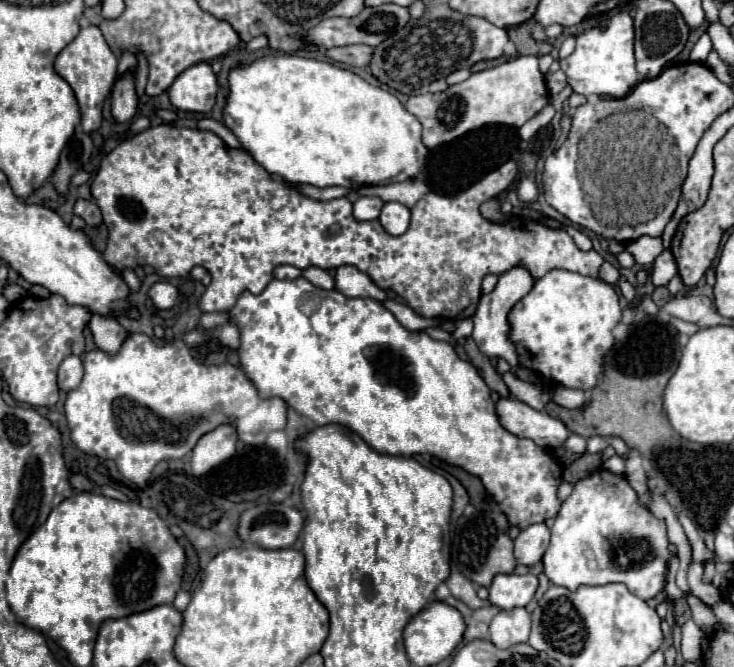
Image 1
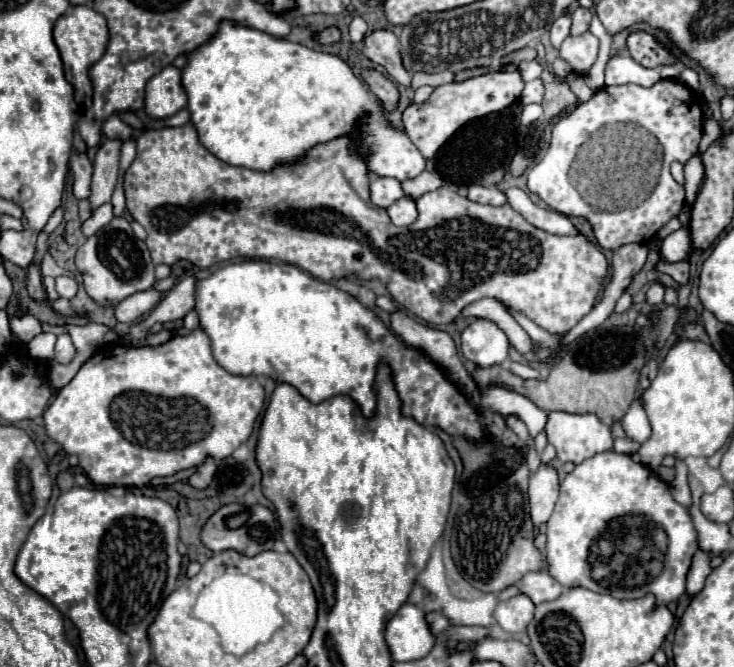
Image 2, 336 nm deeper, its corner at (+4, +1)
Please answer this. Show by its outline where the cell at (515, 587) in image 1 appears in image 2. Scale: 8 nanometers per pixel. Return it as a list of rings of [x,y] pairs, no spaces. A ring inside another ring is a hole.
[[[546,571],[526,573],[526,577],[522,577],[518,587],[520,587],[520,593],[528,595],[534,601],[534,605],[544,603],[544,601],[554,601],[562,593],[562,589],[564,589]]]

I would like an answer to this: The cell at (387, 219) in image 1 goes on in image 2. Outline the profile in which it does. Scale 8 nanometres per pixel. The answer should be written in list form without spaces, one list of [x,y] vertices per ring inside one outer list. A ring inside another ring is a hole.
[[[402,197],[402,199],[394,201],[394,205],[388,207],[388,215],[390,215],[392,223],[398,225],[398,227],[412,225],[412,223],[416,221],[416,217],[418,217],[414,199],[410,199],[410,197]]]

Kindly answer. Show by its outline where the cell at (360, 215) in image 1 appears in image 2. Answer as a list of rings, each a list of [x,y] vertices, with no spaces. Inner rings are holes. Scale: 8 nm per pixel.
[[[378,177],[370,185],[370,201],[376,207],[390,207],[400,197],[404,197],[404,193],[402,193],[402,187],[400,187],[400,181],[398,179]]]

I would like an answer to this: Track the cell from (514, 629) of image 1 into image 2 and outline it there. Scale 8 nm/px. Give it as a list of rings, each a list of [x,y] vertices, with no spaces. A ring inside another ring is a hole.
[[[516,595],[508,601],[500,601],[494,619],[508,633],[520,633],[528,627],[534,617],[534,603],[526,595]]]

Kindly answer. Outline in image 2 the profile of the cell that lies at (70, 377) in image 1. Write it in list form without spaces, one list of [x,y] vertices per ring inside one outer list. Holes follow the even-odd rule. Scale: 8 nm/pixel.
[[[60,333],[58,341],[56,341],[56,349],[54,349],[54,361],[62,363],[62,365],[68,365],[74,357],[76,357],[76,347],[74,347],[70,335]]]

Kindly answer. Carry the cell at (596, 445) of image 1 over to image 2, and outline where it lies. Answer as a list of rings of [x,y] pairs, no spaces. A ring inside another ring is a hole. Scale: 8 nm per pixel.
[[[550,411],[544,427],[548,443],[554,445],[562,463],[582,463],[596,453],[612,449],[612,431],[596,415],[570,415]]]

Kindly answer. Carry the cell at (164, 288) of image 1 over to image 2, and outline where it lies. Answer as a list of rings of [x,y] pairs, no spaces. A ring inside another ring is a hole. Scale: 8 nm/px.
[[[154,287],[138,291],[138,293],[126,297],[124,301],[120,301],[116,305],[116,309],[114,309],[116,319],[122,321],[122,323],[134,323],[144,313],[150,313],[160,299],[162,299],[162,293],[158,289],[154,289]]]

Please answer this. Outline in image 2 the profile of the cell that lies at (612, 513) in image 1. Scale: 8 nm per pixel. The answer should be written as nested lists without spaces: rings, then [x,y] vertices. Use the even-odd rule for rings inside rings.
[[[616,451],[598,453],[576,465],[576,469],[566,475],[560,487],[556,509],[546,523],[546,537],[548,573],[560,585],[584,587],[594,593],[608,593],[618,599],[638,599],[646,593],[652,593],[658,605],[668,605],[686,591],[686,571],[690,569],[690,559],[698,549],[688,509],[672,499],[670,487],[648,467],[632,461],[630,455],[620,455]],[[648,521],[662,525],[668,537],[668,545],[658,545],[658,541],[652,539],[652,531],[646,529]]]

